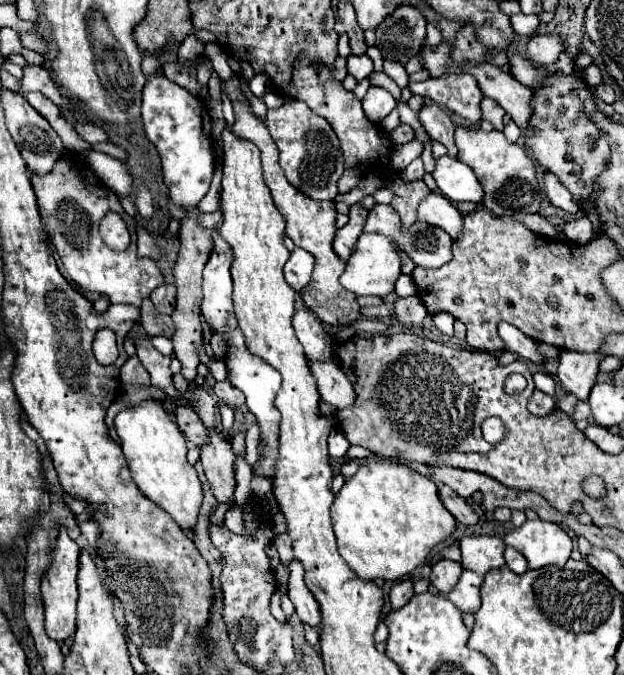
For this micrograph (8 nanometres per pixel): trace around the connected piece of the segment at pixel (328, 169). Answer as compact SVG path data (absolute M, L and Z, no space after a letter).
M289 101L277 109L267 109L263 125L269 129L279 149L279 163L287 181L315 201L333 201L337 195L337 181L343 175L345 165L337 135L329 121L313 113L303 101Z

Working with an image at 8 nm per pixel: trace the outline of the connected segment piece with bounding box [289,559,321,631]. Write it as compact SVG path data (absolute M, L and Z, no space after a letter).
M291 559L289 571L291 571L291 579L289 579L289 599L293 601L299 619L301 619L303 623L307 623L309 627L321 631L321 609L319 609L315 597L311 595L311 591L307 589L307 585L305 585L305 581L303 581L303 575L305 575L303 565L299 565L299 561Z

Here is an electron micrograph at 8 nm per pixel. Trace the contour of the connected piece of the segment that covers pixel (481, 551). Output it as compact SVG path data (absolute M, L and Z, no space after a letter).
M467 535L459 539L459 547L461 547L461 565L471 571L479 571L479 575L485 575L487 571L505 565L503 551L507 545L503 543L501 537Z

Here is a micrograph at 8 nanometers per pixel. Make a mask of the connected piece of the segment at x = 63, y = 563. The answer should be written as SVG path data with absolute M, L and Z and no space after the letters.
M67 531L59 533L59 543L55 543L55 555L51 567L41 579L41 597L45 607L45 631L47 635L63 643L67 637L75 635L75 605L77 605L77 571L79 571L79 545L69 539Z

